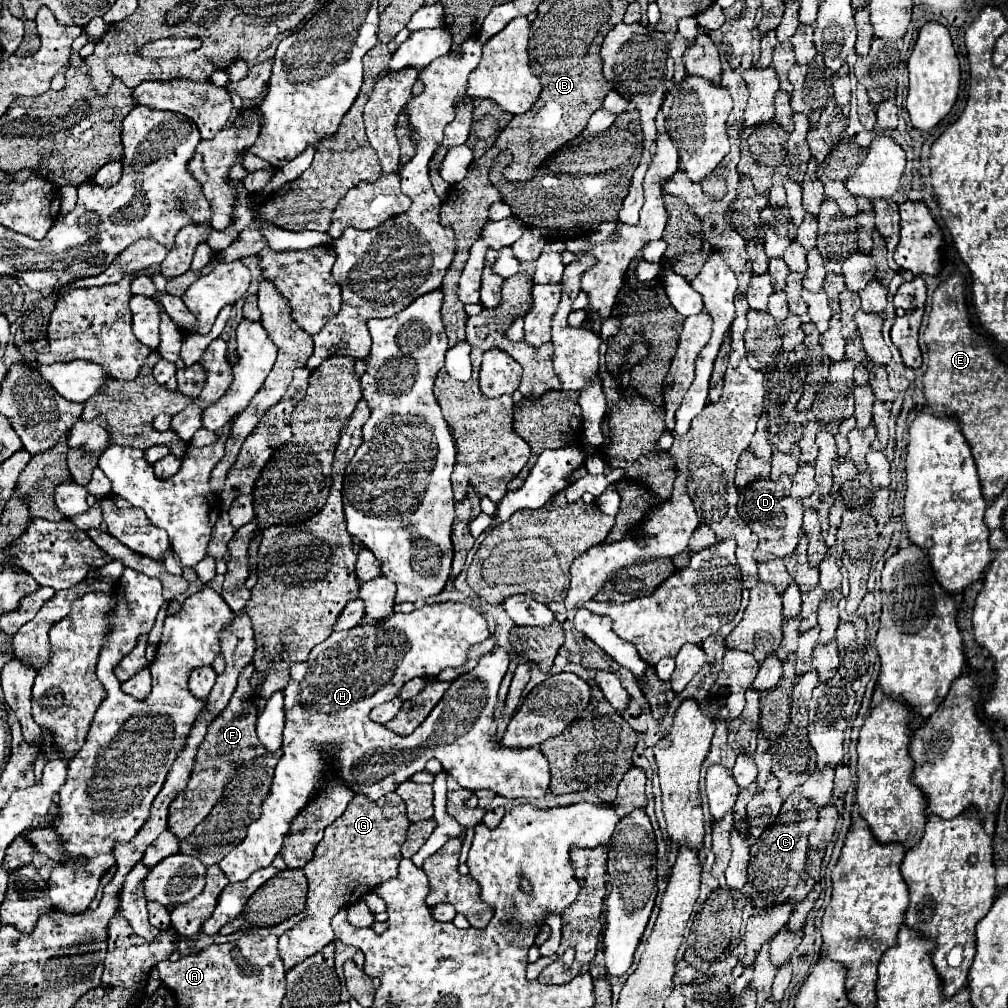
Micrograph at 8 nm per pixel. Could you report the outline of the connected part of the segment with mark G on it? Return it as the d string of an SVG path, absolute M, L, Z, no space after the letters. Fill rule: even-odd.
M390 792L378 802L356 794L346 812L324 830L324 838L316 846L314 858L304 866L304 874L308 878L304 918L294 928L286 930L278 942L286 970L320 952L334 940L334 932L330 930L334 914L358 902L366 892L372 892L378 884L398 874L398 864L402 860L400 846L406 840L408 826L410 822L406 818L402 798L396 792Z

